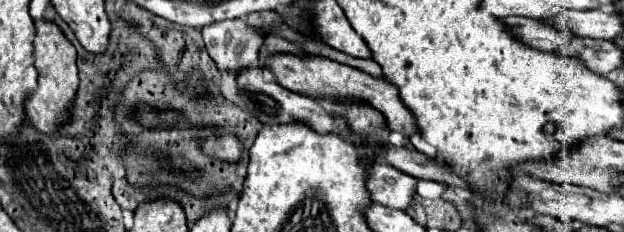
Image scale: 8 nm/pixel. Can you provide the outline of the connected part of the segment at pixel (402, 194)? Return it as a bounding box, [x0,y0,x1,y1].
[367,163,417,211]

